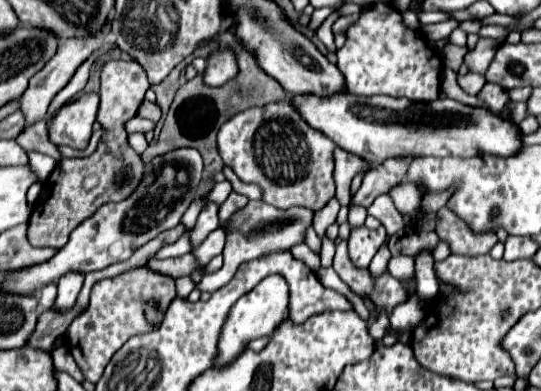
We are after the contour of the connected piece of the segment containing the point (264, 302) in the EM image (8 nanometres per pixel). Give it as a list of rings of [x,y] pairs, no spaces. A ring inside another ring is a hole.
[[[270,275],[262,279],[248,295],[242,295],[234,305],[232,311],[228,313],[228,319],[224,321],[224,327],[220,331],[218,339],[218,353],[216,353],[216,363],[212,363],[212,369],[228,367],[228,363],[236,361],[236,355],[248,347],[250,341],[264,337],[276,329],[288,315],[288,285],[280,275]]]

